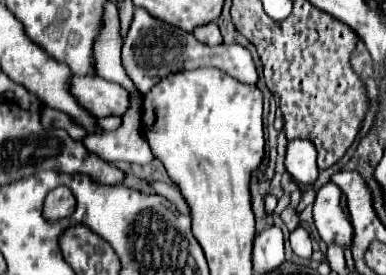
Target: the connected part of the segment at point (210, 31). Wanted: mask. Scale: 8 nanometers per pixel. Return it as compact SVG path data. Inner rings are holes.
M207 24L207 26L199 26L195 30L195 38L201 42L201 44L209 44L209 46L217 46L223 42L223 36L217 28L217 24Z

